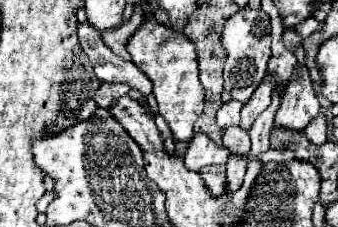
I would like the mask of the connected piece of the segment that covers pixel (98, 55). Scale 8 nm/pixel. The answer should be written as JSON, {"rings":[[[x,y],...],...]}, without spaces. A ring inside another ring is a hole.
{"rings":[[[86,22],[78,26],[78,42],[84,54],[92,60],[96,78],[101,82],[128,83],[131,88],[144,92],[144,98],[152,92],[150,78],[138,70],[132,62],[122,60],[112,54],[112,50],[102,42],[98,32]]]}

